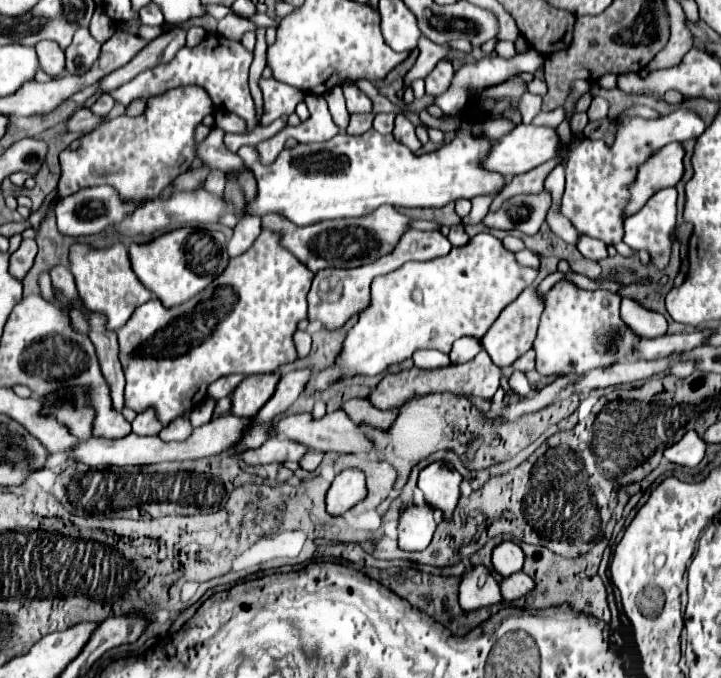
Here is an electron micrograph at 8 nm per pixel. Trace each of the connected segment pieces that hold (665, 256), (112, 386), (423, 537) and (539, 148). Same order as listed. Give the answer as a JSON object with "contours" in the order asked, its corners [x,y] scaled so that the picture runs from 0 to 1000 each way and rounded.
{"contours":[[[[920,277],[914,280],[911,286],[906,286],[897,301],[878,319],[872,319],[867,324],[867,348],[864,348],[864,357],[878,366],[881,372],[900,372],[903,378],[903,389],[911,395],[911,398],[920,398],[925,395],[928,389],[928,381],[931,381],[931,363],[933,363],[933,354],[939,354],[942,360],[953,360],[956,354],[956,345],[961,342],[961,330],[958,327],[947,327],[947,330],[939,330],[939,280],[936,277]]],[[[118,457],[121,469],[123,469],[123,481],[126,481],[126,504],[135,516],[135,528],[140,537],[140,549],[148,560],[148,569],[154,575],[154,590],[157,590],[157,602],[162,608],[171,605],[173,590],[171,590],[171,572],[173,572],[173,555],[162,528],[162,493],[146,487],[146,469],[140,469],[137,463],[123,463]]],[[[570,746],[556,755],[553,764],[553,808],[564,814],[581,814],[595,805],[606,770],[595,746]]],[[[720,183],[706,198],[695,201],[678,221],[678,227],[670,233],[667,245],[678,254],[692,254],[698,263],[712,263],[720,257],[734,254],[736,248],[764,236],[773,227],[773,198],[761,186],[739,186],[739,183]]]]}

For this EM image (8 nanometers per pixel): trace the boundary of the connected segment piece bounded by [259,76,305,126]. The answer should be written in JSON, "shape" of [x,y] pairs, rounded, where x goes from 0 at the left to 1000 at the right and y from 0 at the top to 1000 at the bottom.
{"shape":[[[359,115],[359,130],[365,136],[365,171],[362,171],[362,186],[373,186],[379,177],[406,168],[409,156],[423,145],[417,133],[409,127],[393,124],[381,115]]]}

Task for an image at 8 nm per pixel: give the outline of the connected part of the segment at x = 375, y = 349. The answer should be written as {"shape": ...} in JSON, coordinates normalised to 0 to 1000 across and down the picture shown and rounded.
{"shape":[[[662,345],[614,381],[564,386],[553,398],[517,413],[515,445],[481,490],[476,516],[456,543],[440,549],[426,563],[420,581],[434,584],[451,578],[459,566],[490,555],[531,552],[540,540],[567,531],[584,513],[603,513],[623,522],[628,504],[639,496],[670,499],[695,457],[717,442],[742,410],[745,398],[723,392],[714,375],[681,345]]]}

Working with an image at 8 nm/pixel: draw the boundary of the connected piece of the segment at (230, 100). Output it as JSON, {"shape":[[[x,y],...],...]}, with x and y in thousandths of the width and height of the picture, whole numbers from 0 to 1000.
{"shape":[[[287,50],[287,56],[276,68],[270,68],[268,74],[251,71],[245,77],[245,83],[240,86],[240,91],[196,106],[190,115],[168,127],[168,133],[160,133],[154,142],[160,147],[165,147],[171,156],[176,156],[184,145],[221,142],[237,130],[245,130],[245,127],[273,124],[290,136],[301,162],[315,162],[315,165],[329,168],[331,174],[337,174],[343,180],[345,195],[351,195],[356,189],[354,150],[351,150],[345,127],[343,127],[343,109],[345,109],[348,91],[351,91],[351,80],[343,77],[334,68],[334,62],[323,62],[323,59],[318,62],[307,50],[298,50],[298,53]]]}

